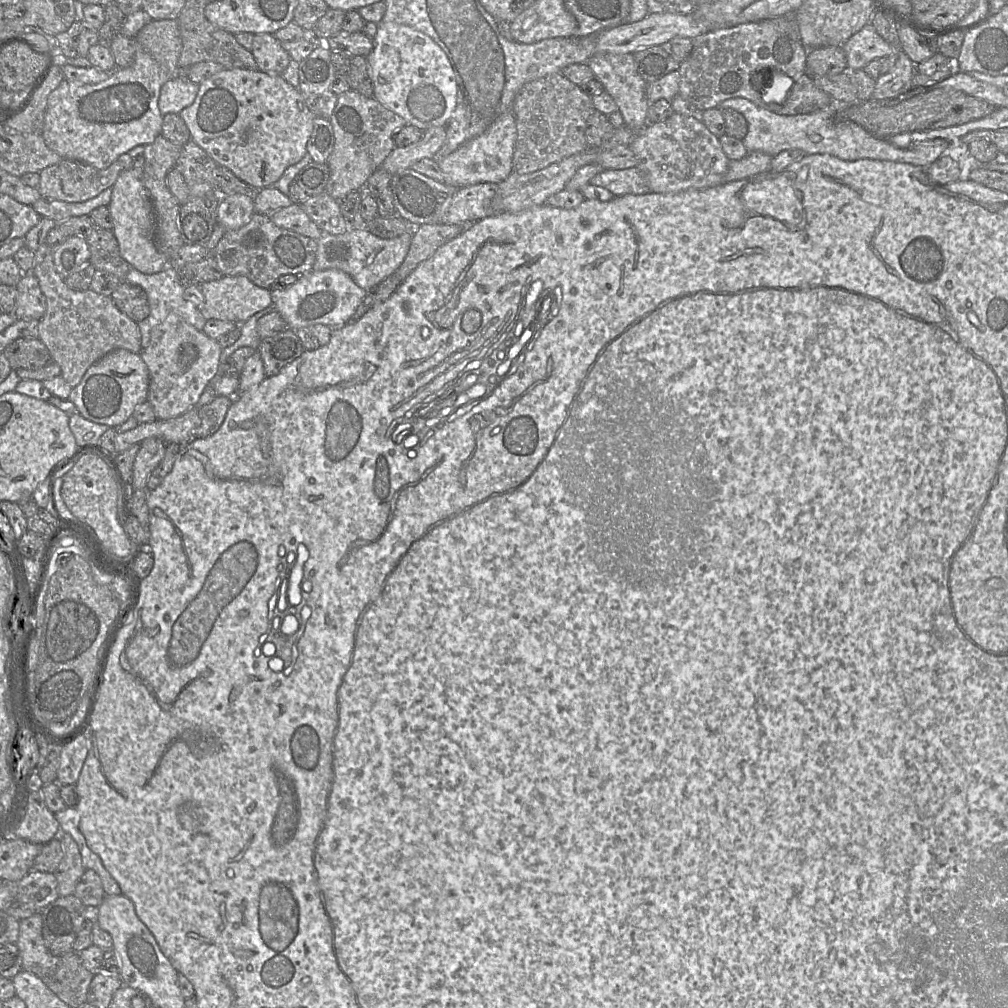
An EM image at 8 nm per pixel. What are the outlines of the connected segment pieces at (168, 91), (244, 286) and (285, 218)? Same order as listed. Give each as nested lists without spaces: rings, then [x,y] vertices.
[[[186,71],[185,74],[167,81],[160,89],[158,107],[161,114],[179,114],[194,102],[198,91],[199,84],[190,81],[186,77]]]
[[[223,276],[221,279],[197,284],[204,296],[200,311],[206,320],[221,319],[242,324],[259,311],[267,309],[272,304],[272,293],[255,285],[246,276]]]
[[[294,204],[279,209],[270,219],[280,228],[295,231],[304,236],[319,239],[323,231],[303,211],[300,204]]]

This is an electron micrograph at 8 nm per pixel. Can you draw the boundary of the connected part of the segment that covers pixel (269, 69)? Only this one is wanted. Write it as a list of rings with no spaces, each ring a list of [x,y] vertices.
[[[254,34],[251,53],[258,70],[269,74],[281,75],[291,60],[274,34]]]

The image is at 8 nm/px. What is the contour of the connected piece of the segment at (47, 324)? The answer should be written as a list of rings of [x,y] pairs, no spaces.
[[[43,243],[36,251],[35,251],[35,257],[33,262],[33,268],[32,273],[34,276],[38,279],[39,287],[41,291],[43,292],[45,299],[46,299],[46,311],[44,313],[44,316],[40,319],[39,322],[39,335],[38,338],[45,344],[47,349],[49,350],[53,361],[57,363],[60,366],[61,369],[61,376],[63,379],[69,384],[71,388],[76,387],[82,377],[84,376],[87,369],[103,358],[106,354],[109,352],[115,350],[115,349],[126,349],[128,351],[131,351],[133,353],[140,353],[141,351],[141,333],[138,324],[130,319],[125,313],[121,312],[117,306],[114,304],[112,298],[110,296],[104,296],[101,294],[98,294],[94,292],[93,290],[72,290],[70,289],[66,284],[64,278],[56,271],[55,265],[54,265],[54,259],[53,259],[53,250],[45,243]]]

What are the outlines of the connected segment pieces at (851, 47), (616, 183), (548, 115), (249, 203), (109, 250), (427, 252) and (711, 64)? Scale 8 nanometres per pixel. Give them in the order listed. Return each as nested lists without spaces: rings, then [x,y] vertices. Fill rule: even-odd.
[[[871,23],[854,34],[843,46],[849,70],[859,70],[871,61],[892,55],[896,50],[886,42]]]
[[[638,168],[603,170],[590,184],[607,189],[615,197],[651,193],[645,174]]]
[[[557,72],[525,84],[515,96],[511,111],[517,128],[513,172],[522,175],[544,169],[571,155],[584,151],[588,147],[585,138],[587,121],[596,110],[591,96],[565,78],[561,72]]]
[[[233,194],[220,198],[217,210],[217,223],[227,231],[246,225],[255,212],[254,199],[250,194]]]
[[[94,225],[85,237],[89,250],[89,263],[125,281],[131,266],[120,254],[117,239],[112,230]]]
[[[424,224],[413,228],[413,236],[409,251],[394,273],[404,281],[416,267],[431,257],[437,249],[460,235],[471,224]]]
[[[793,15],[711,30],[692,40],[692,51],[678,69],[678,94],[702,112],[731,98],[744,98],[764,109],[769,104],[783,104],[795,82],[806,74],[808,49],[801,41]]]

